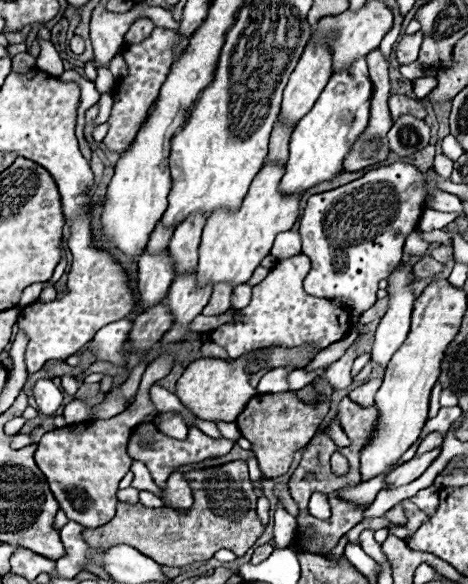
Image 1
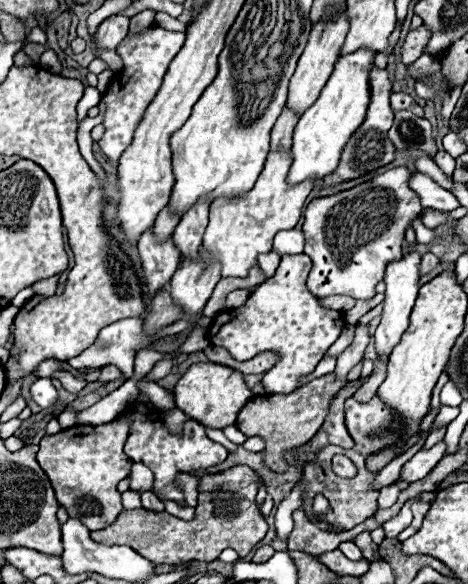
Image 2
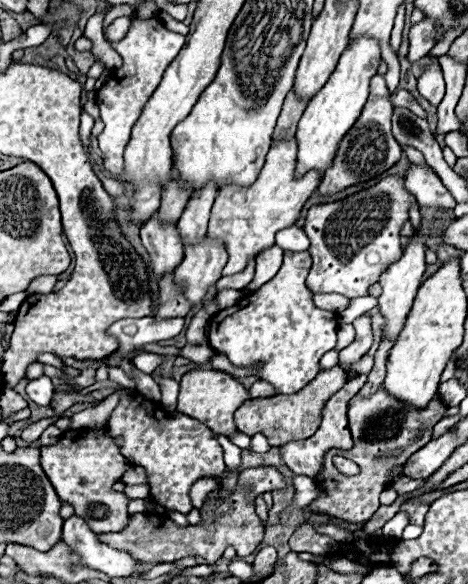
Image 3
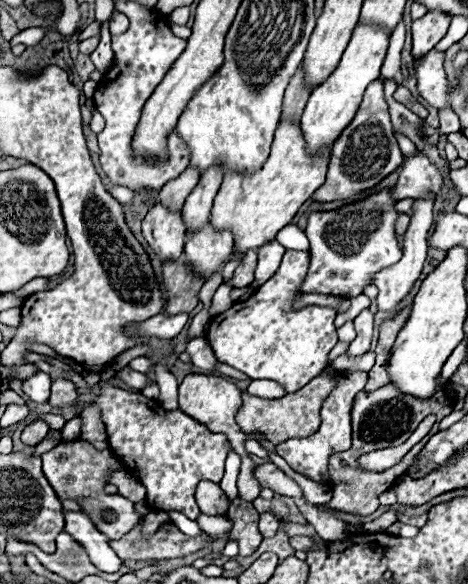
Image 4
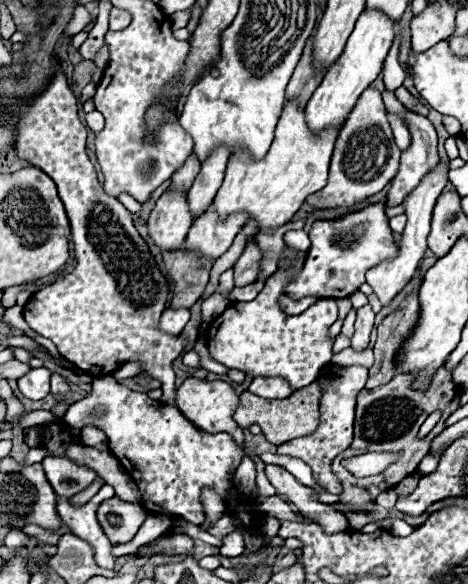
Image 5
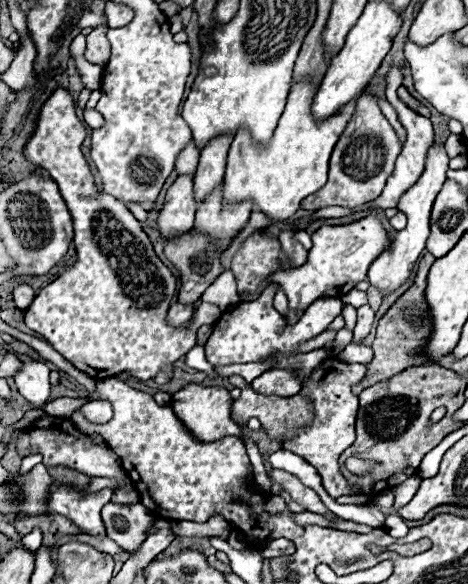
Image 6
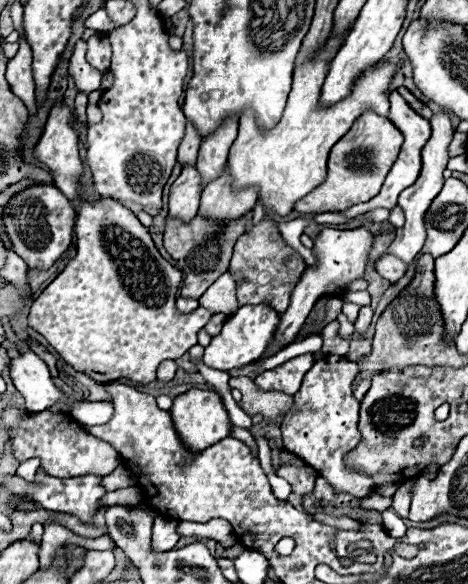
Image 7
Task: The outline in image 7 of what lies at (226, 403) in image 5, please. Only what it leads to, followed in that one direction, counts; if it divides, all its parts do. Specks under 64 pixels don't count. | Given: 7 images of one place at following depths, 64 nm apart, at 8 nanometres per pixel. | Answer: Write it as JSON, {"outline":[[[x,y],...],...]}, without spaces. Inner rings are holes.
{"outline":[[[190,388],[188,392],[180,394],[174,398],[174,404],[170,408],[174,426],[180,434],[180,438],[186,442],[190,450],[202,450],[206,446],[212,446],[214,442],[220,442],[222,438],[230,436],[232,424],[228,418],[228,412],[224,408],[224,402],[218,392],[214,390],[200,390],[200,388]]]}

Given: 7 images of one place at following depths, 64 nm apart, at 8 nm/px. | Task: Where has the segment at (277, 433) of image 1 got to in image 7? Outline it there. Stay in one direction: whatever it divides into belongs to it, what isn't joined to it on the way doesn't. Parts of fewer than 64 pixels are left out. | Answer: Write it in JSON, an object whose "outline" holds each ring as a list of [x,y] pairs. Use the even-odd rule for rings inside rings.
{"outline":[[[236,376],[230,378],[230,386],[236,386],[242,392],[242,400],[238,406],[248,414],[262,414],[264,420],[278,420],[294,408],[294,398],[282,392],[264,392],[258,390],[250,378]]]}

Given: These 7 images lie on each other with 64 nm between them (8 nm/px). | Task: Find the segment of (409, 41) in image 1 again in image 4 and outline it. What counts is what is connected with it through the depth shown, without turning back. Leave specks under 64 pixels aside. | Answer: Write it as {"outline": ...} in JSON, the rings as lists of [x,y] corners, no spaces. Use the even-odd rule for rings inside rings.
{"outline":[[[428,12],[420,20],[412,22],[412,56],[422,58],[428,54],[446,34],[450,16],[442,12]]]}

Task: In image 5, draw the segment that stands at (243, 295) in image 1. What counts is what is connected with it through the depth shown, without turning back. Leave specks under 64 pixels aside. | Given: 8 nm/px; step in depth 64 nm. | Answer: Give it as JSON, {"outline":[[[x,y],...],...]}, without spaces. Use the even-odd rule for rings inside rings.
{"outline":[[[220,292],[214,293],[210,298],[203,301],[201,306],[202,320],[212,322],[214,318],[218,318],[226,308],[230,306],[230,302],[226,302],[224,294]]]}

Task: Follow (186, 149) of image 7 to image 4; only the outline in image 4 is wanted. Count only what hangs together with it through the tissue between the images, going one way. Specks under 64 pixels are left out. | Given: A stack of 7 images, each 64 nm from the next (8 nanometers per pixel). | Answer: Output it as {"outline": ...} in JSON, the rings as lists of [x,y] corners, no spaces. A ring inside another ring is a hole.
{"outline":[[[184,170],[184,174],[180,174],[176,180],[170,180],[158,194],[160,204],[164,204],[166,208],[170,208],[172,212],[180,212],[180,208],[184,206],[186,196],[194,190],[194,186],[198,184],[198,174],[196,170]]]}

